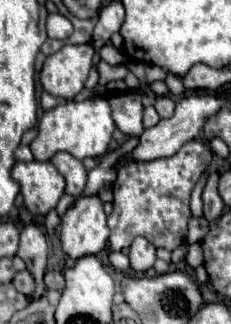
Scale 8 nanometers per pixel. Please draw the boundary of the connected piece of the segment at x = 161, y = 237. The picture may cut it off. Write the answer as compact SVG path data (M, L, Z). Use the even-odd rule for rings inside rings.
M198 140L186 142L174 156L156 158L150 162L132 160L118 170L114 180L114 210L108 216L112 250L128 248L136 236L144 236L156 248L174 250L186 236L190 220L190 192L202 172L208 168L212 152Z

